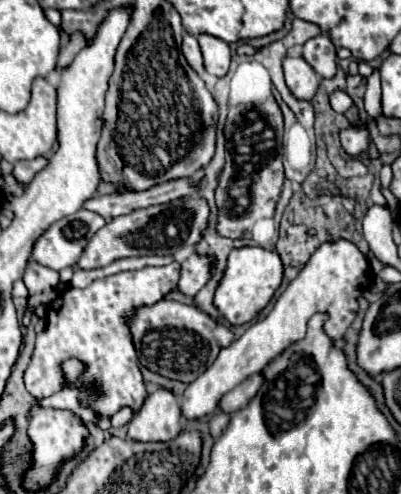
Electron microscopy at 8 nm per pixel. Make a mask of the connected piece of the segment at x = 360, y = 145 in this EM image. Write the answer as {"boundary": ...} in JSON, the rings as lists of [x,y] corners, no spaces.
{"boundary":[[[362,124],[360,128],[346,128],[340,132],[340,140],[342,140],[342,146],[344,150],[350,154],[350,156],[358,156],[360,152],[364,152],[370,144],[370,134],[368,134],[368,128],[366,124]]]}

